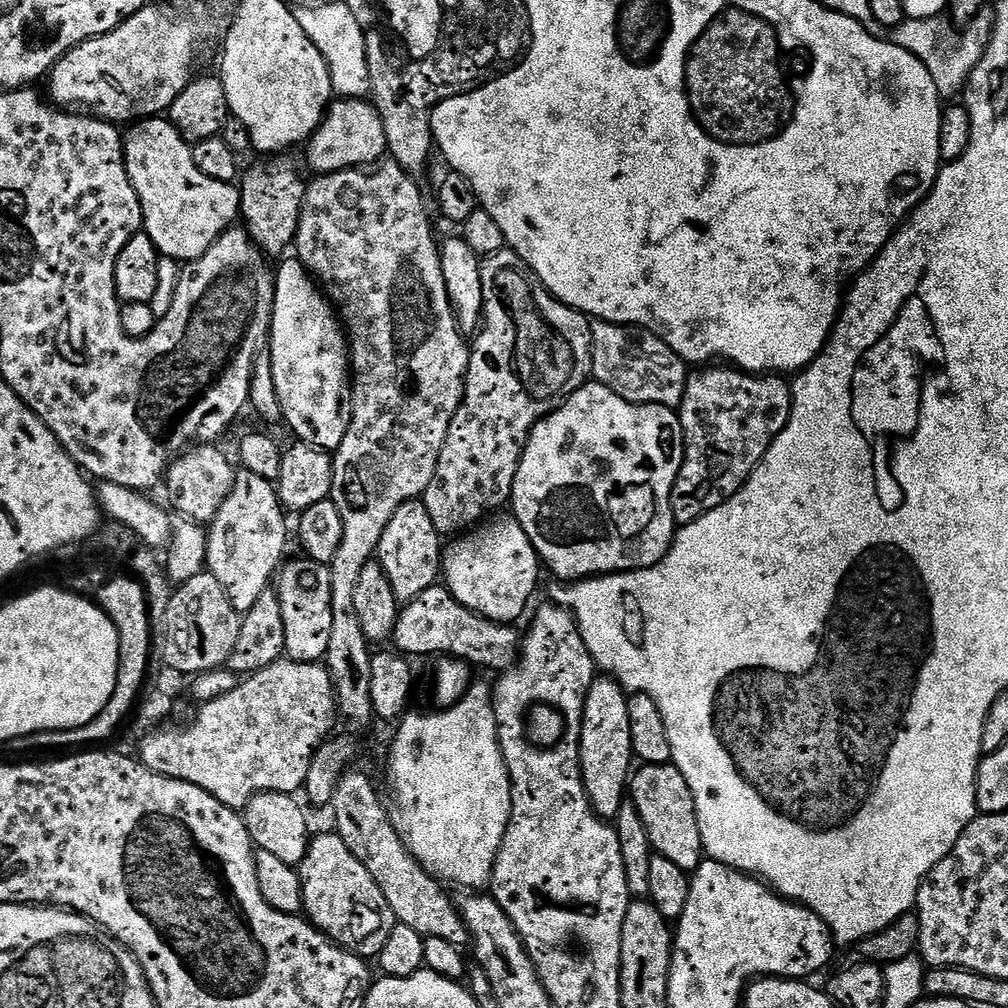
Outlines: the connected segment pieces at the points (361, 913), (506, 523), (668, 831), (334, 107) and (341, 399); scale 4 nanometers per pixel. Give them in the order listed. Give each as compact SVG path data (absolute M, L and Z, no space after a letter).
M332 830L321 836L313 835L298 871L304 899L302 912L308 923L355 956L379 957L386 938L390 938L390 930L397 924L396 915L390 910L390 902L386 902L386 894L378 890L378 882L370 878L370 870L350 854L350 846Z
M496 514L485 519L479 526L457 535L449 543L453 544L443 549L442 580L452 591L454 598L462 602L462 606L474 610L480 616L496 620L499 624L512 624L527 610L528 603L531 602L532 595L536 592L536 583L540 580L540 572L542 573L542 561L536 555L526 530L522 530L515 515L504 515Z
M671 763L650 764L639 770L630 780L630 799L636 803L646 834L650 834L653 853L670 858L689 874L695 872L706 853L688 780Z
M337 99L329 104L324 121L318 126L316 133L306 141L307 148L308 168L316 176L334 176L342 174L348 168L364 170L369 166L379 165L388 150L386 130L382 130L382 118L367 99Z
M284 258L279 261L274 272L276 297L272 311L270 329L270 351L274 372L274 390L282 406L283 423L288 424L295 439L301 444L322 448L325 452L335 453L346 438L346 430L352 421L352 402L350 399L350 349L346 333L338 319L338 312L322 291L311 272L298 258Z

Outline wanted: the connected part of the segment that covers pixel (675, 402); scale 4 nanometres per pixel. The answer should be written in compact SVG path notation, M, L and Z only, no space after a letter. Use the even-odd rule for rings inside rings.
M592 320L592 375L595 383L614 390L631 404L657 404L673 410L679 409L689 365L674 354L662 338L644 328L632 328L629 324L615 324L605 320Z

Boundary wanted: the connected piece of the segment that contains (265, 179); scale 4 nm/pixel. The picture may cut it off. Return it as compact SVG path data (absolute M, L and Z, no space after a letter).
M276 154L271 158L264 158L261 164L256 164L239 181L240 215L243 227L248 236L259 246L265 257L280 258L284 252L293 247L298 234L298 222L304 205L304 189L306 180L300 177L296 164L291 155Z

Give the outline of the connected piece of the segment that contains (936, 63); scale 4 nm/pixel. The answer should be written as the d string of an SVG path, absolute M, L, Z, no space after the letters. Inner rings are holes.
M991 11L979 12L966 26L965 36L955 36L951 32L949 21L944 18L935 20L909 20L891 29L890 39L893 44L902 46L910 54L914 54L930 70L934 82L938 86L941 101L952 102L963 93L970 74L982 62L984 52L992 38L994 16Z

